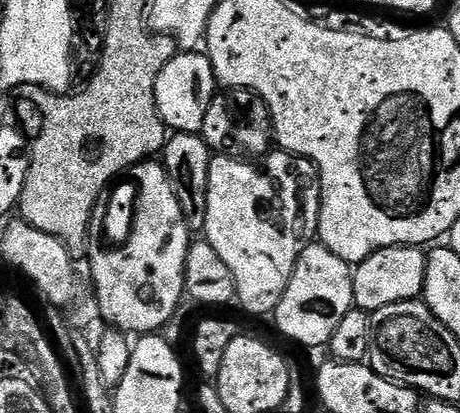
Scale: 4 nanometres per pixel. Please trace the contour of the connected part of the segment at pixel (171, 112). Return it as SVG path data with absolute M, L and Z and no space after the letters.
M179 51L157 75L155 106L163 124L175 133L202 134L205 115L217 92L215 72L211 61L203 51Z

